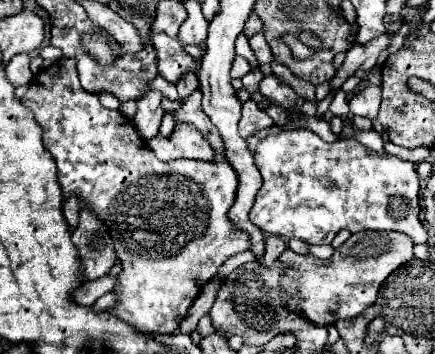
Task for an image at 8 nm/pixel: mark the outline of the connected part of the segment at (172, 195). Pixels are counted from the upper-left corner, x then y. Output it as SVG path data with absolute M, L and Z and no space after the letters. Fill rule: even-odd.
M61 58L43 68L29 84L21 102L31 108L35 122L43 130L43 146L51 152L57 164L57 180L63 190L63 200L71 196L79 198L79 206L103 220L111 232L117 260L123 270L113 288L117 304L109 312L143 334L173 332L203 284L215 276L219 266L227 258L249 248L245 234L237 232L227 218L227 210L235 202L235 170L229 168L225 160L215 160L211 164L203 160L155 160L155 154L147 148L147 142L139 136L127 116L119 110L103 108L97 96L83 92L75 64L73 58Z

